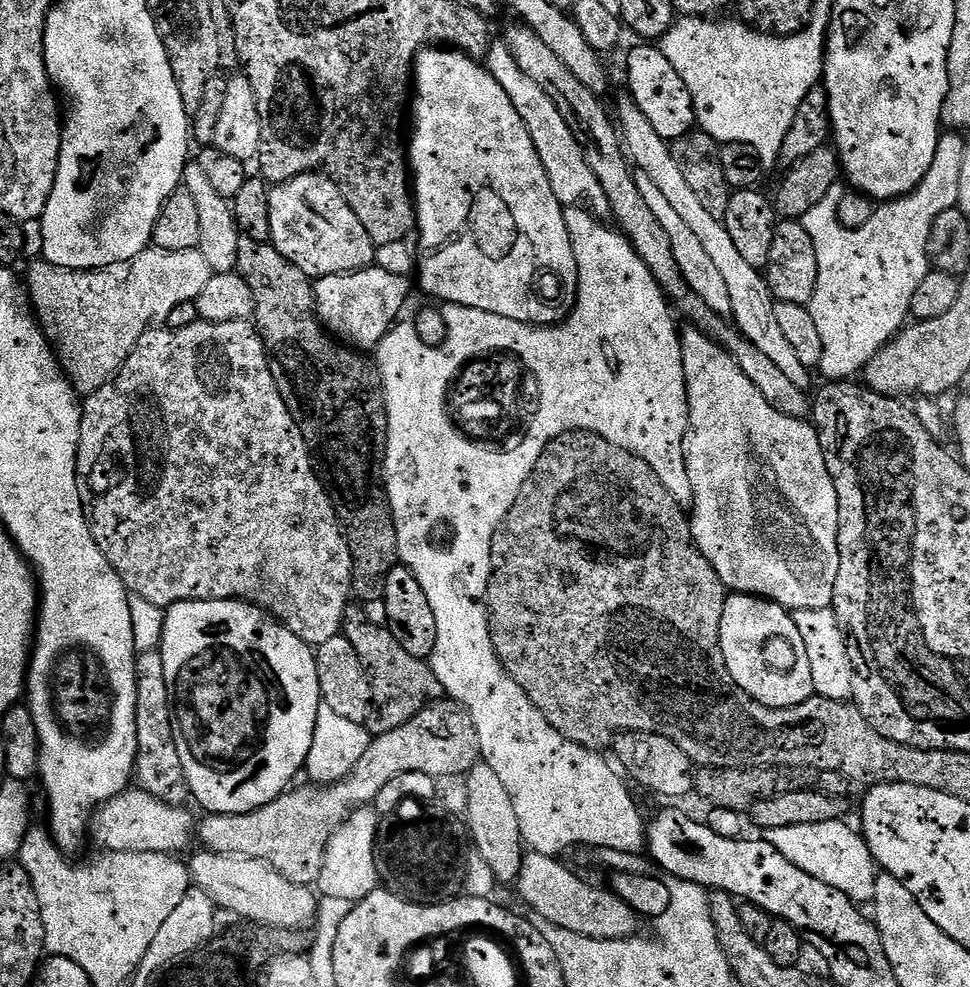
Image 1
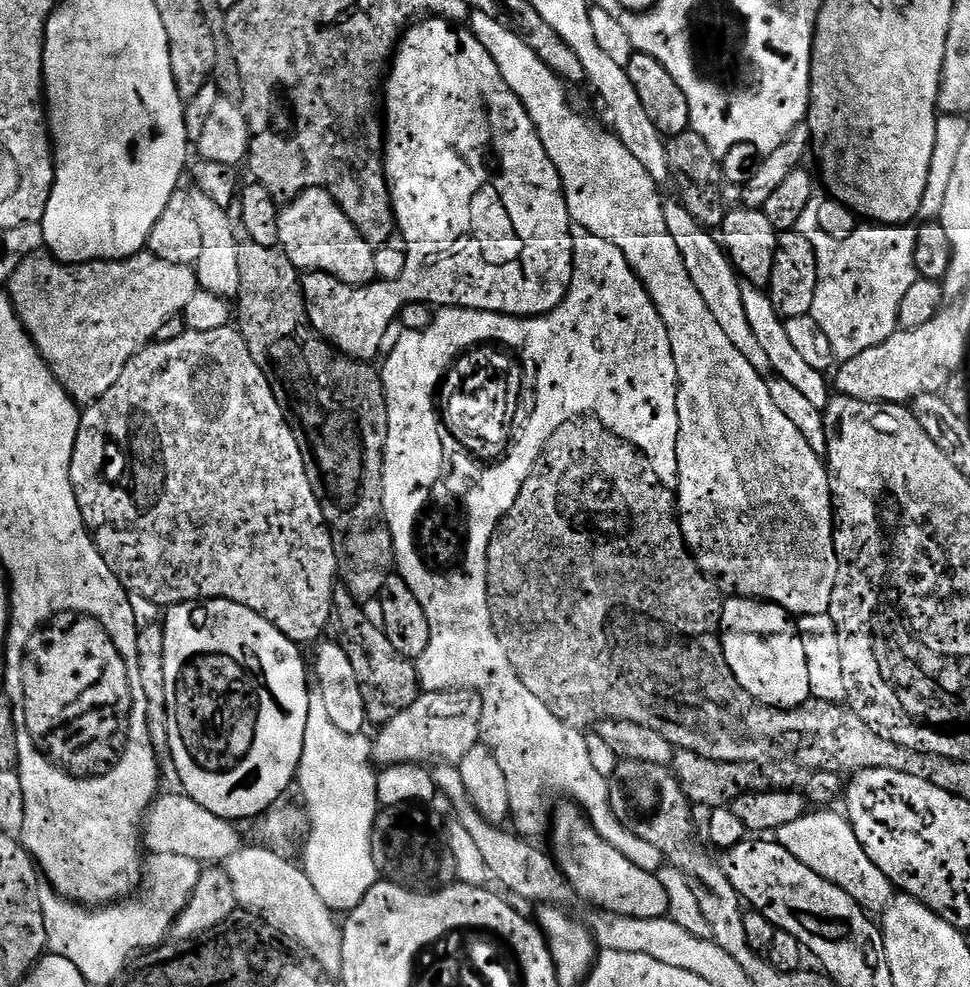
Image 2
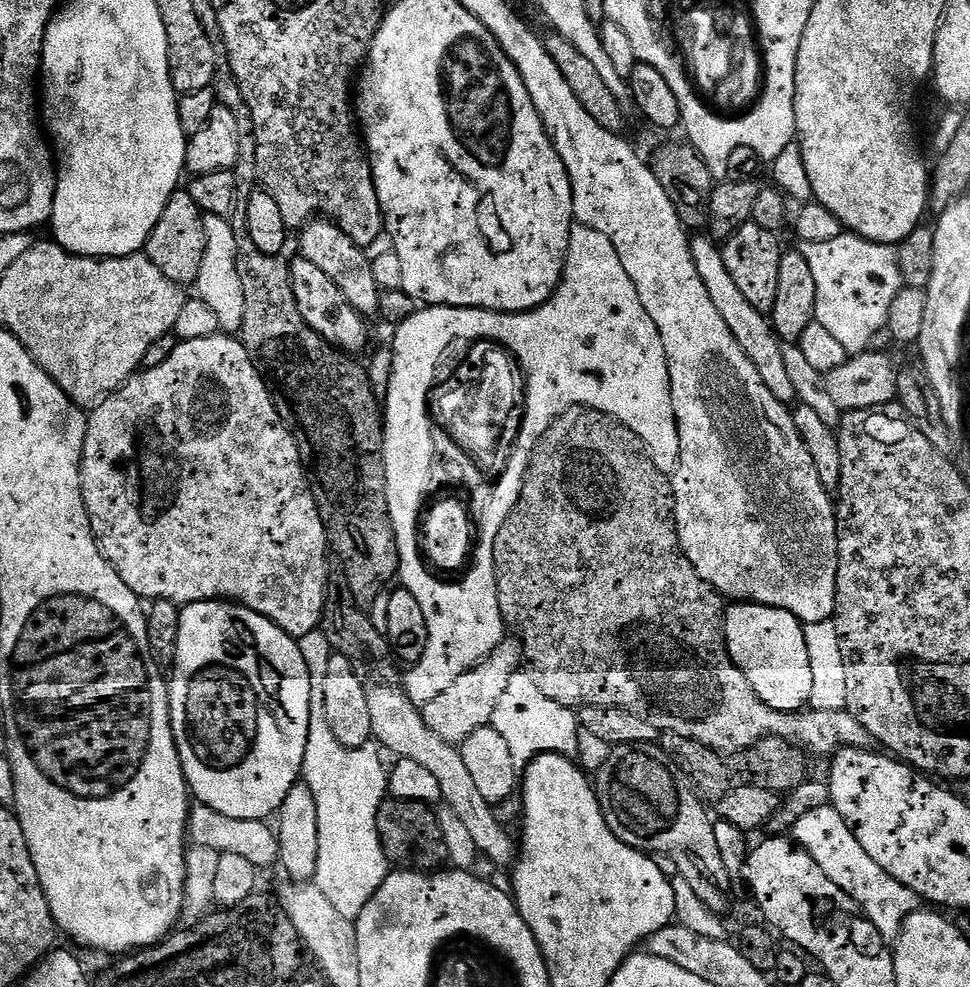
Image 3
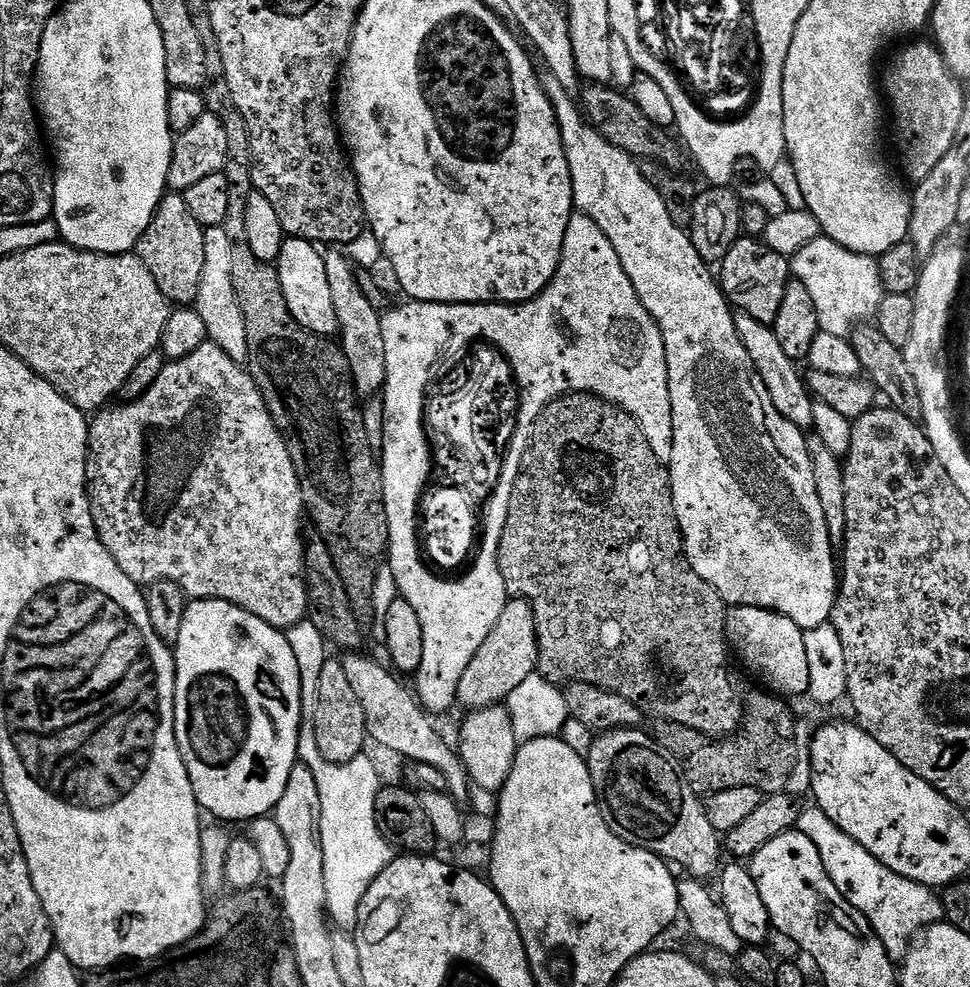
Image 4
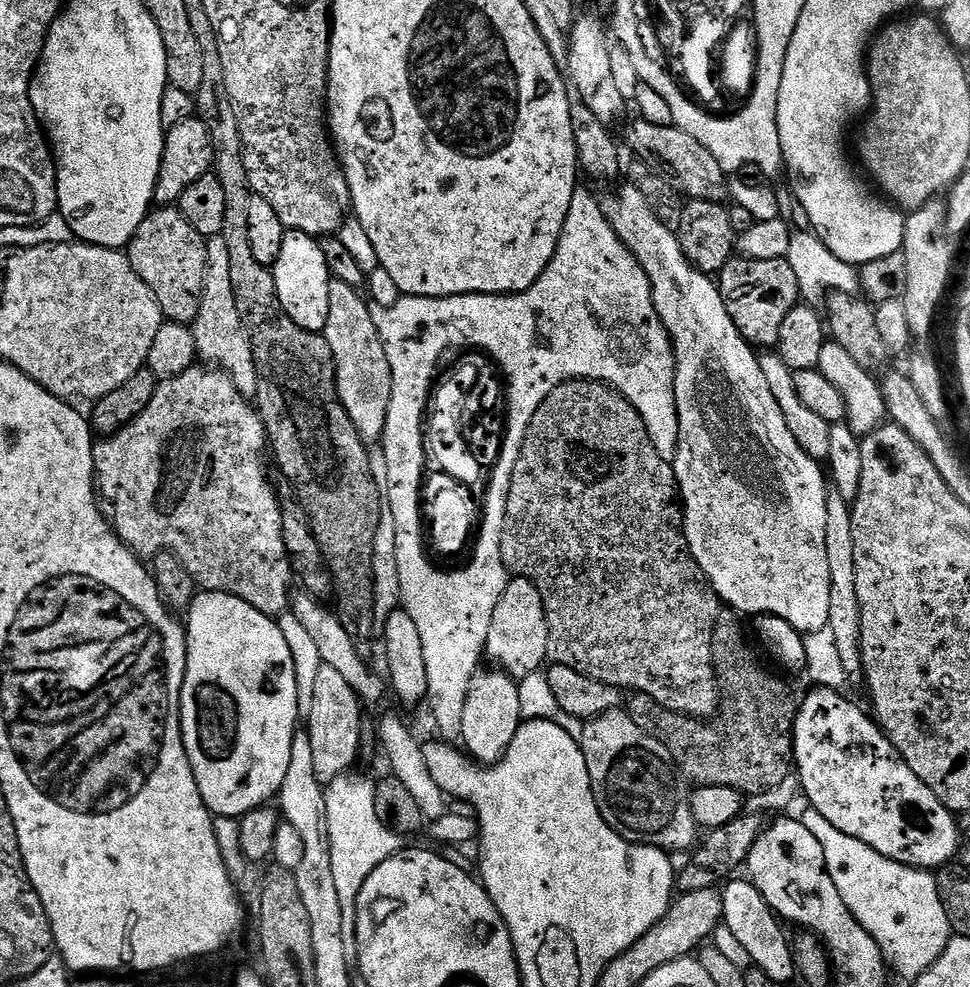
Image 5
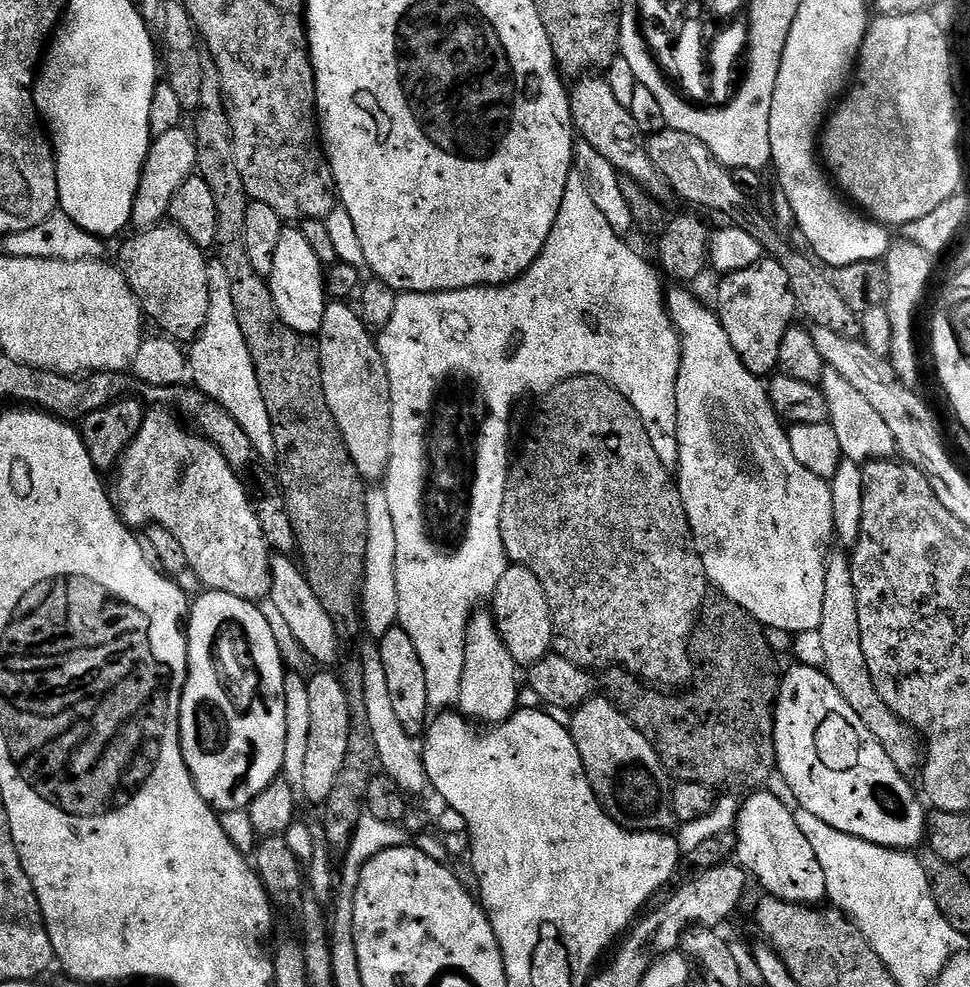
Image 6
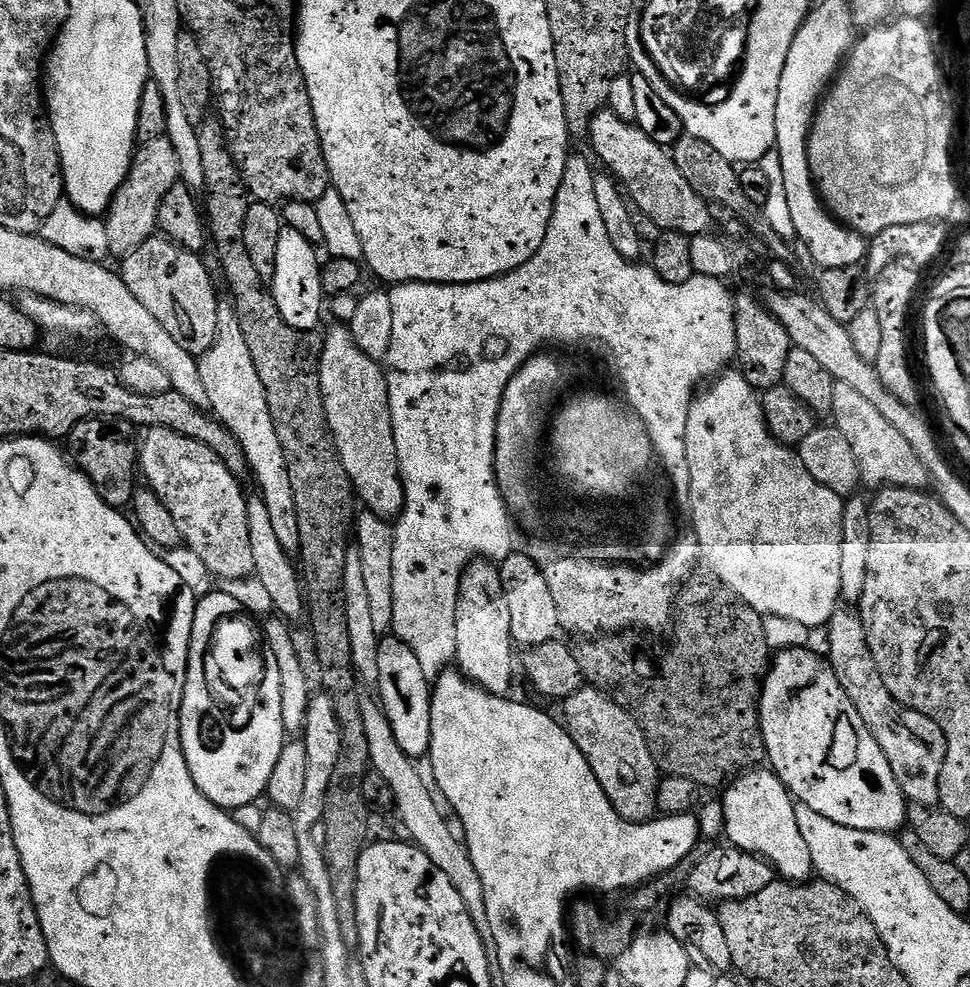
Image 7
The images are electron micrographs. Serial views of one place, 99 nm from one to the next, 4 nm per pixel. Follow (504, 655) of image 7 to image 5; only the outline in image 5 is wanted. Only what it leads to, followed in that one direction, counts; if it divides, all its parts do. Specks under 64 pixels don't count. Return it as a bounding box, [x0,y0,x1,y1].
[460,671,522,766]

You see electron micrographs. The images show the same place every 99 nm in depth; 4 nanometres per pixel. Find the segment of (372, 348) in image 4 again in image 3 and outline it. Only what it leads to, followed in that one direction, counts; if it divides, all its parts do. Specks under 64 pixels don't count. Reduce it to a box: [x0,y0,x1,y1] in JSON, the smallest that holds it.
[298,218,382,317]

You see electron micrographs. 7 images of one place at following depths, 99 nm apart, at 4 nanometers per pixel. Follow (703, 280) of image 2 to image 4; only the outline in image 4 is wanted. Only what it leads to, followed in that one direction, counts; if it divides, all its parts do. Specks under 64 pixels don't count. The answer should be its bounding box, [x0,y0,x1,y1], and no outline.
[735,312,814,430]

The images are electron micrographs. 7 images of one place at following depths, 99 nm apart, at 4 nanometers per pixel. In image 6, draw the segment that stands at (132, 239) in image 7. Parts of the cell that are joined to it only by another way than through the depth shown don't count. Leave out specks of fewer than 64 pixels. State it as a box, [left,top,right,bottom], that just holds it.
[131,127,200,229]

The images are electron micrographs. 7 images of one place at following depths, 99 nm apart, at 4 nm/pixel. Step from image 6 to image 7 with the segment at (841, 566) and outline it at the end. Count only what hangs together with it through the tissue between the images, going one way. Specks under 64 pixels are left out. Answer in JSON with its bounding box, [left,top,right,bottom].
[826,611,948,807]

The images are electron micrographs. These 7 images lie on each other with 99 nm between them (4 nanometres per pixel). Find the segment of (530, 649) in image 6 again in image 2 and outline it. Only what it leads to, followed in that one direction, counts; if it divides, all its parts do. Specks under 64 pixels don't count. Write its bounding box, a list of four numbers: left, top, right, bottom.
[372,690,482,766]

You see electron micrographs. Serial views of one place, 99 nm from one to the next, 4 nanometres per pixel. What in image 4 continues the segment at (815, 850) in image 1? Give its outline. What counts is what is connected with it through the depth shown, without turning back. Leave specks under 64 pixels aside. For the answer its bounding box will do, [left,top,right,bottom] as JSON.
[796,806,944,962]

